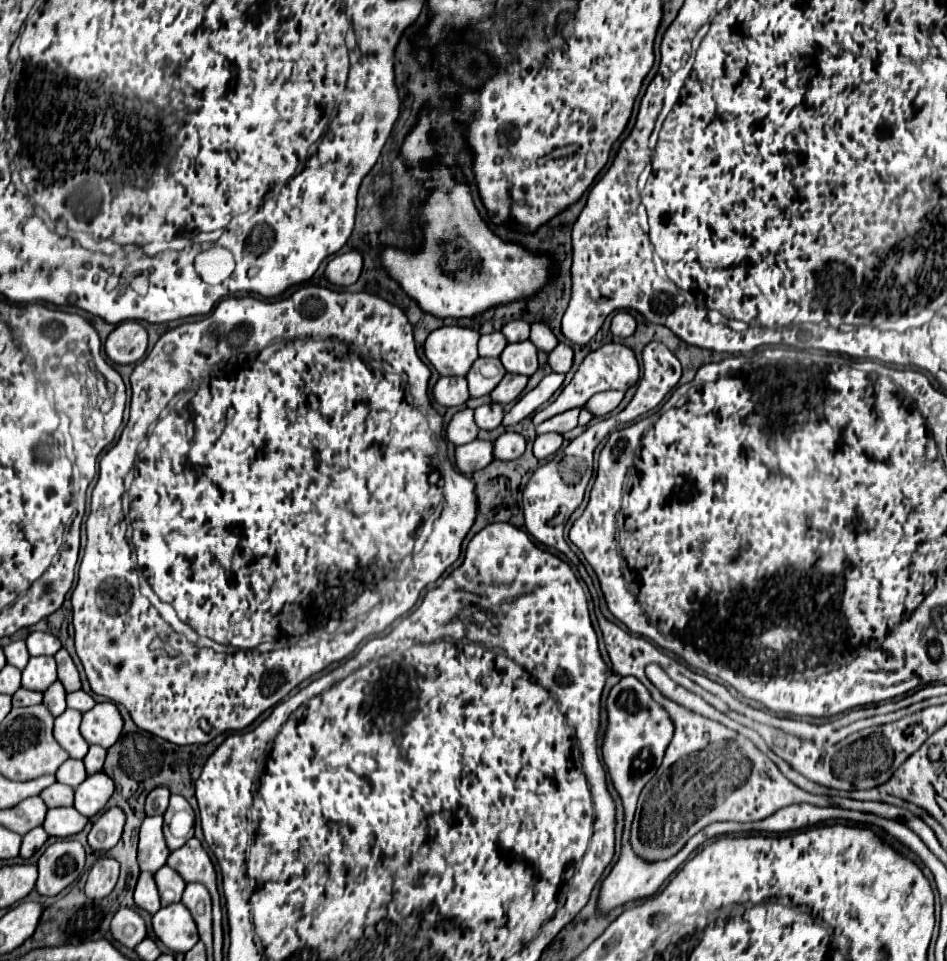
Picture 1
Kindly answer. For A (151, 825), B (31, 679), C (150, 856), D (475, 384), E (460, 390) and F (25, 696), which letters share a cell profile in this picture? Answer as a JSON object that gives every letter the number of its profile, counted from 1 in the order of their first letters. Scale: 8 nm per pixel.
{"A":1,"B":2,"C":1,"D":3,"E":4,"F":5}

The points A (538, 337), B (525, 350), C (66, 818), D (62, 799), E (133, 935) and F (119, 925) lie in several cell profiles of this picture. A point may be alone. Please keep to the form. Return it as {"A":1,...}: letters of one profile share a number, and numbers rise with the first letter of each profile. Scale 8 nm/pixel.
{"A":1,"B":2,"C":3,"D":4,"E":5,"F":5}

